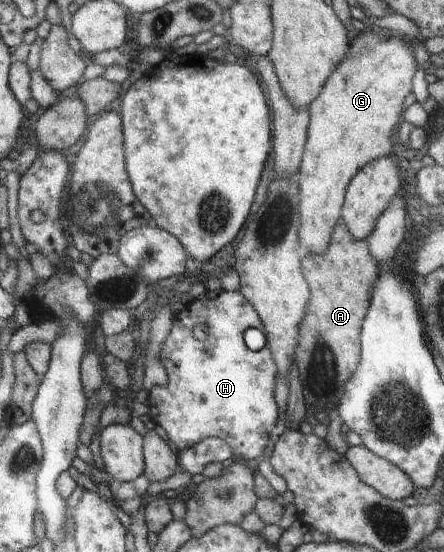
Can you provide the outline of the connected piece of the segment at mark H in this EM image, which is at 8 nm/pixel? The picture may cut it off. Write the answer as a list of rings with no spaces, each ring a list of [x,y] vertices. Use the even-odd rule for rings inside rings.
[[[208,290],[174,315],[172,330],[164,339],[159,354],[168,382],[148,391],[146,420],[164,428],[178,452],[208,437],[216,437],[231,446],[234,460],[256,460],[264,454],[278,416],[274,400],[276,364],[267,343],[256,352],[244,344],[242,334],[246,328],[265,332],[259,313],[240,290]],[[196,324],[208,326],[206,340],[194,338],[192,330]]]

